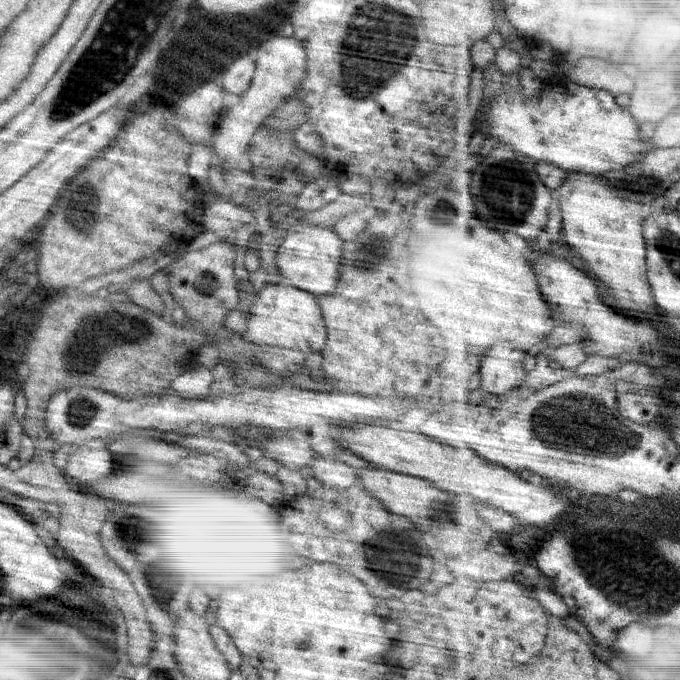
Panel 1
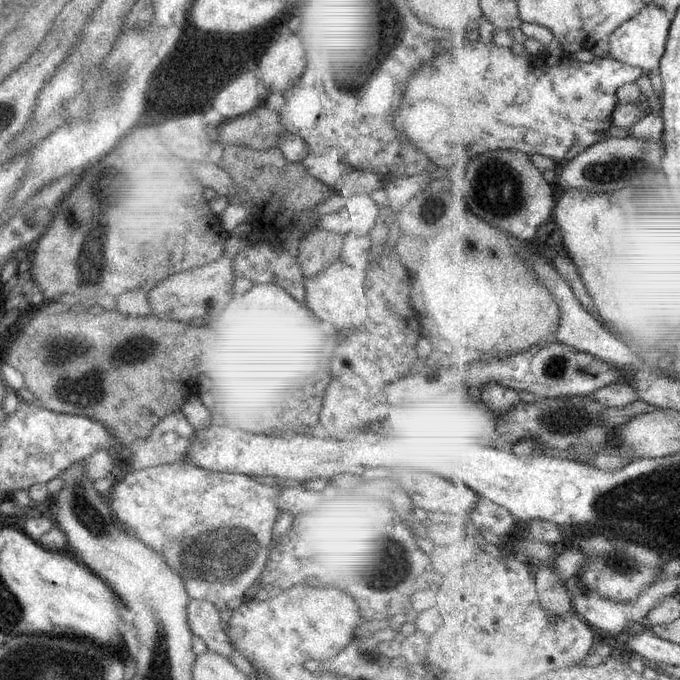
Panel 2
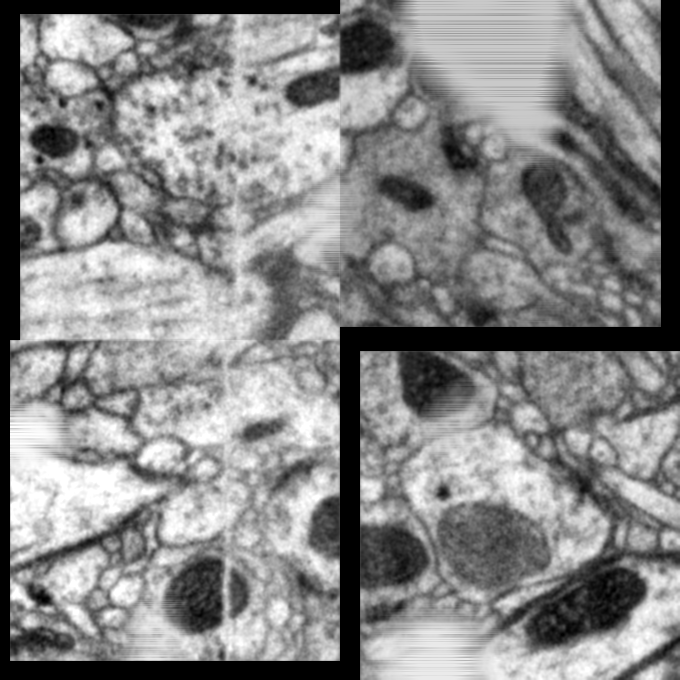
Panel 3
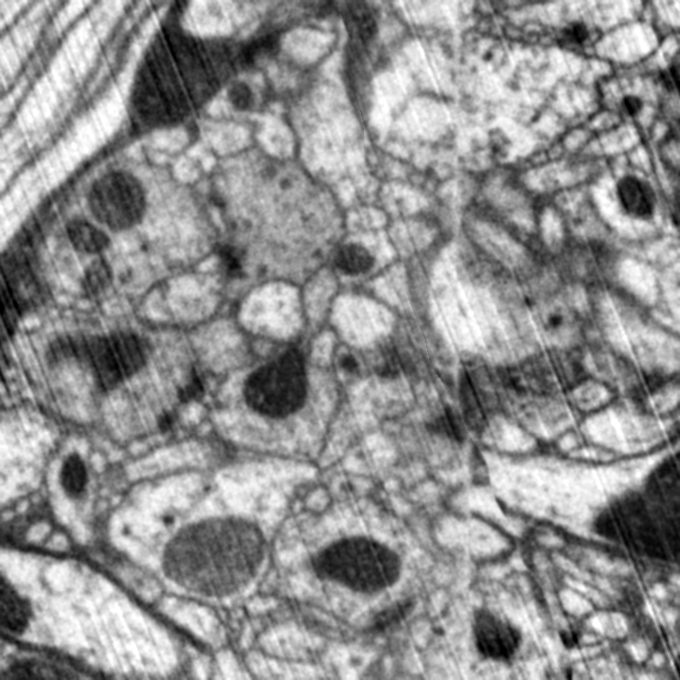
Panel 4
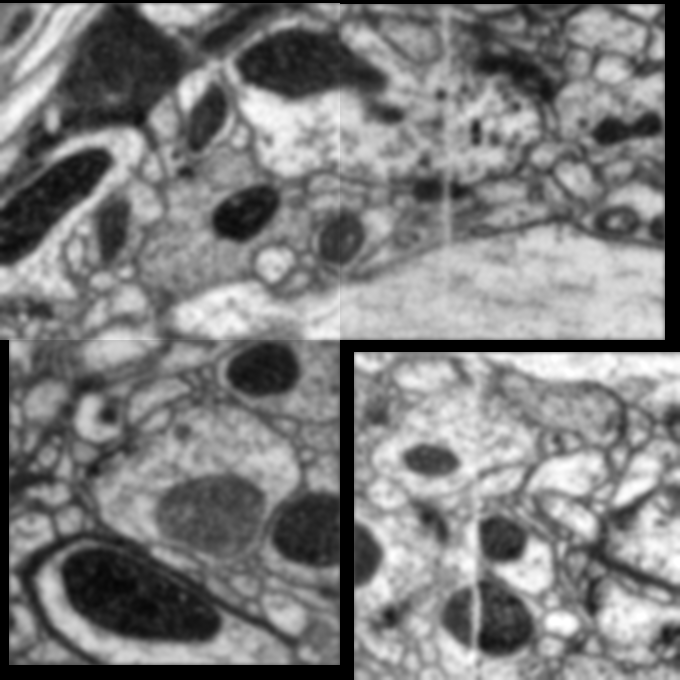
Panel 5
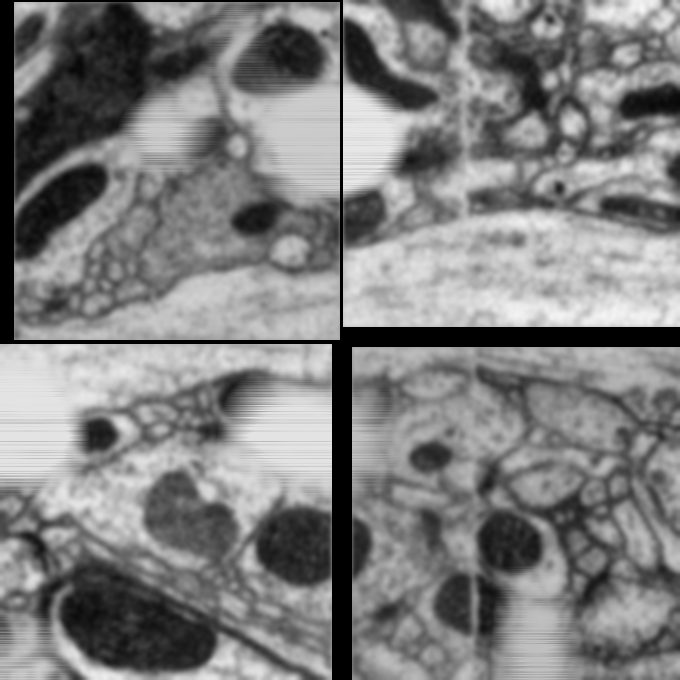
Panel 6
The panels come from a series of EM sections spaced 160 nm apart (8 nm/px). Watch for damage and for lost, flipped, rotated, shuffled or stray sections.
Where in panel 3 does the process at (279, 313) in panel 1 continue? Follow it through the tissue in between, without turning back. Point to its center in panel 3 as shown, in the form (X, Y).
(390, 264)

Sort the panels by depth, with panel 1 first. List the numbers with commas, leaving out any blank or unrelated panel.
1, 2, 4, 3, 5, 6

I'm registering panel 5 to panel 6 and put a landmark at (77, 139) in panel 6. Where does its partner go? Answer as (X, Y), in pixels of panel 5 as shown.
(62, 139)

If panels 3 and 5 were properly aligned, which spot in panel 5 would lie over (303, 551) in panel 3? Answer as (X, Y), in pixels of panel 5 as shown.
(398, 581)

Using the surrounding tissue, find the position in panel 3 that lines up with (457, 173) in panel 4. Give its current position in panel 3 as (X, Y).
(237, 203)

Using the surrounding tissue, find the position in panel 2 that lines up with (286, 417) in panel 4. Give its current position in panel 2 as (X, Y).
(284, 416)

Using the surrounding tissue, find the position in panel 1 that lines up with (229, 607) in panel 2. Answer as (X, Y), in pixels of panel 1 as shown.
(226, 591)

